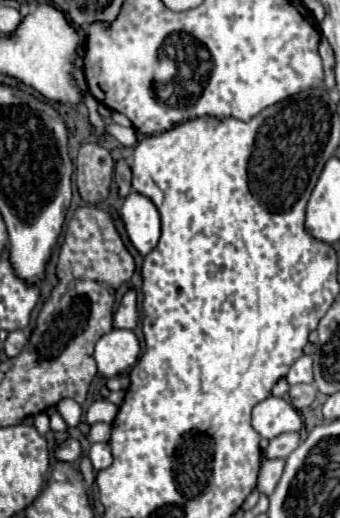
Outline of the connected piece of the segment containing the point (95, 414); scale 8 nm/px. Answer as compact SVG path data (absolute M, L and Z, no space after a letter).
M101 399L101 401L95 401L89 409L87 409L87 423L93 425L93 423L111 423L117 415L119 407L113 405L111 401L107 399Z

